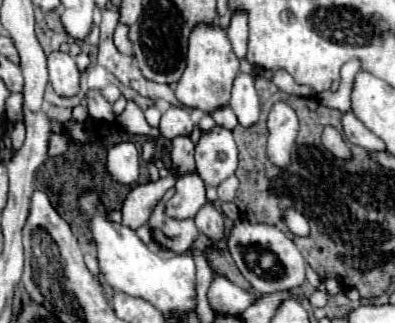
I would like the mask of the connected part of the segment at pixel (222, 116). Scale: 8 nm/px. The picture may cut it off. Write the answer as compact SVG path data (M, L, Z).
M226 105L226 107L220 107L218 111L214 111L212 119L216 121L216 125L218 125L218 127L224 127L224 129L228 129L228 131L234 131L234 127L238 125L236 115L230 111L230 107L228 107L228 105Z

